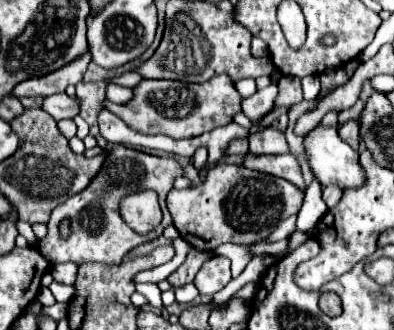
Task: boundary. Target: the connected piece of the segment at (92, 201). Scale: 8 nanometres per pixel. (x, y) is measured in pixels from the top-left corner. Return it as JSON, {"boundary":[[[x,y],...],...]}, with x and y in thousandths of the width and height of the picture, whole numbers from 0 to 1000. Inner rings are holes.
{"boundary":[[[294,442],[269,467],[269,491],[254,509],[254,527],[234,539],[234,552],[198,588],[178,594],[162,618],[152,618],[142,636],[132,636],[127,673],[122,673],[122,721],[102,727],[96,758],[117,770],[117,782],[132,800],[152,794],[264,794],[264,800],[305,800],[310,776],[345,752],[350,739],[365,739],[376,727],[391,727],[411,715],[416,691],[437,679],[437,655],[421,630],[421,594],[442,564],[442,545],[467,527],[467,509],[442,479],[401,479],[381,473],[335,448]],[[355,576],[391,576],[406,600],[406,624],[416,642],[411,679],[376,703],[376,709],[345,709],[305,655],[305,606],[335,582]],[[178,667],[178,715],[152,715],[152,673]]]}

